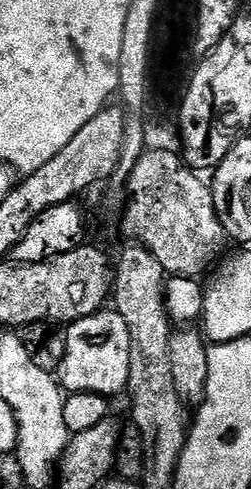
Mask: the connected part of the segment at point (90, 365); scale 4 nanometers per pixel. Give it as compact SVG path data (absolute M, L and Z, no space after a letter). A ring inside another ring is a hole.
M104 309L95 314L77 319L66 328L67 344L61 350L59 369L57 378L67 393L89 392L91 394L113 397L117 394L126 392L127 382L129 381L129 357L131 356L131 342L129 341L129 325L125 325L125 317L114 309Z

